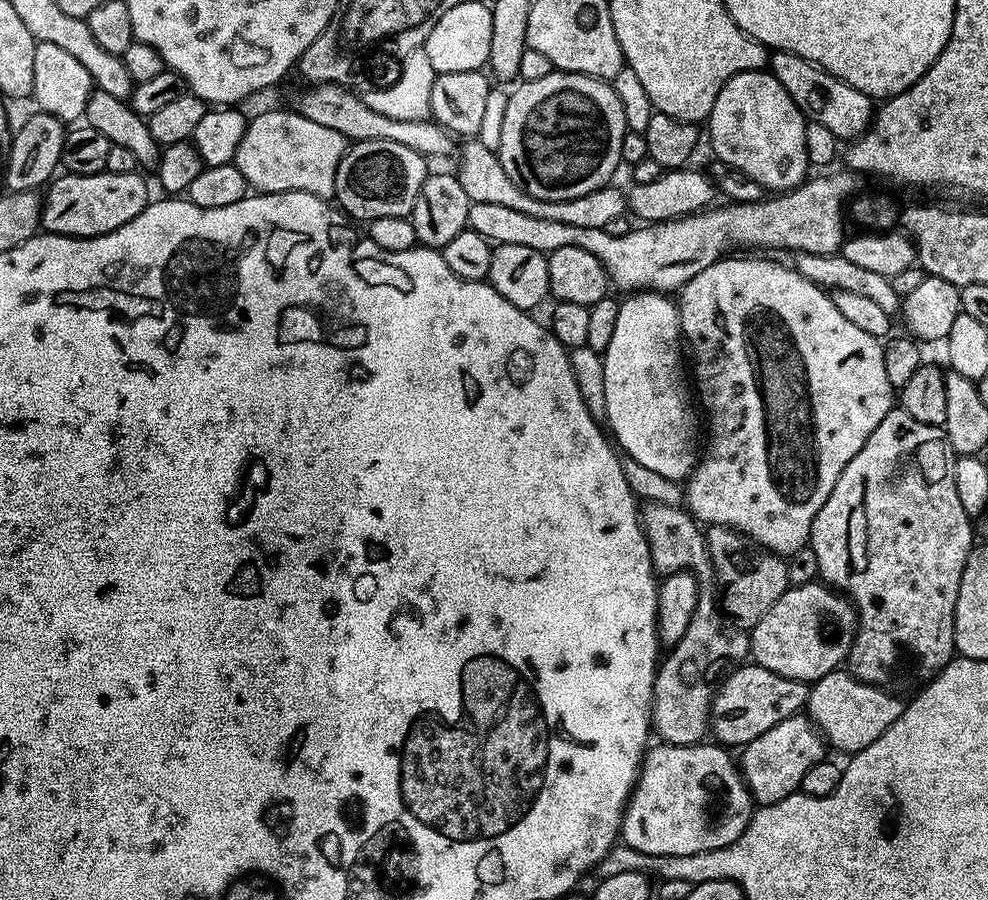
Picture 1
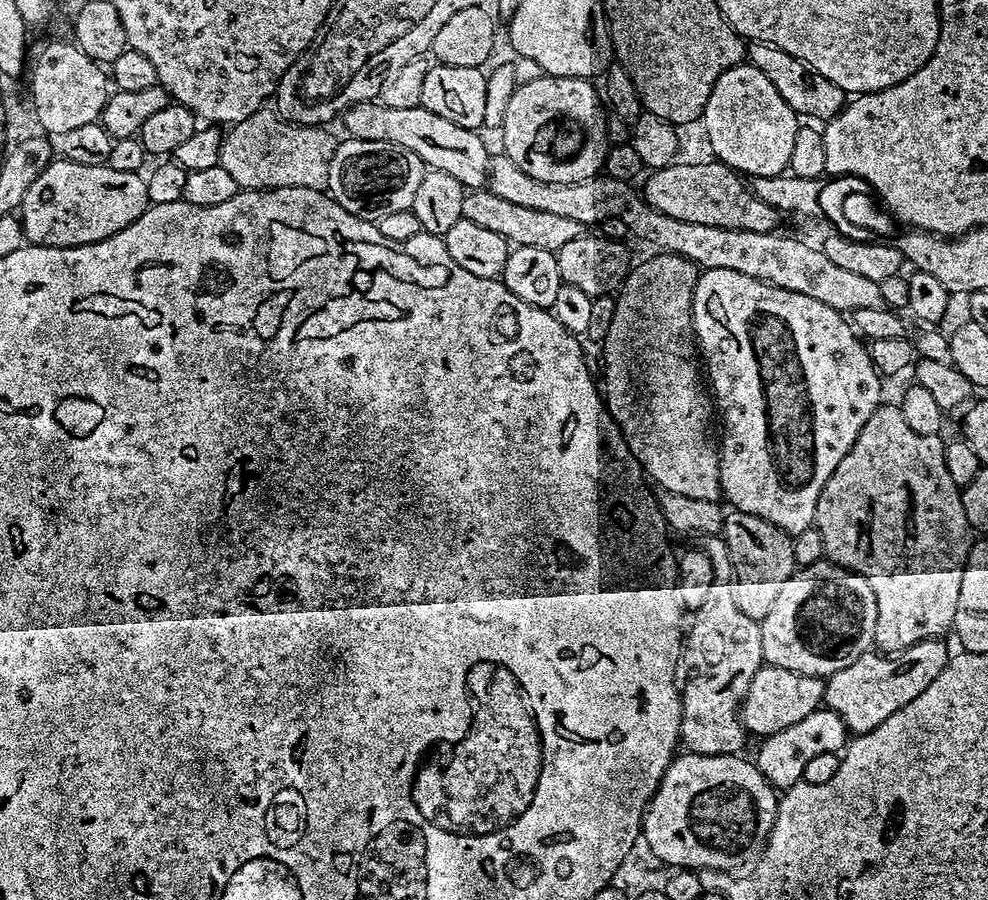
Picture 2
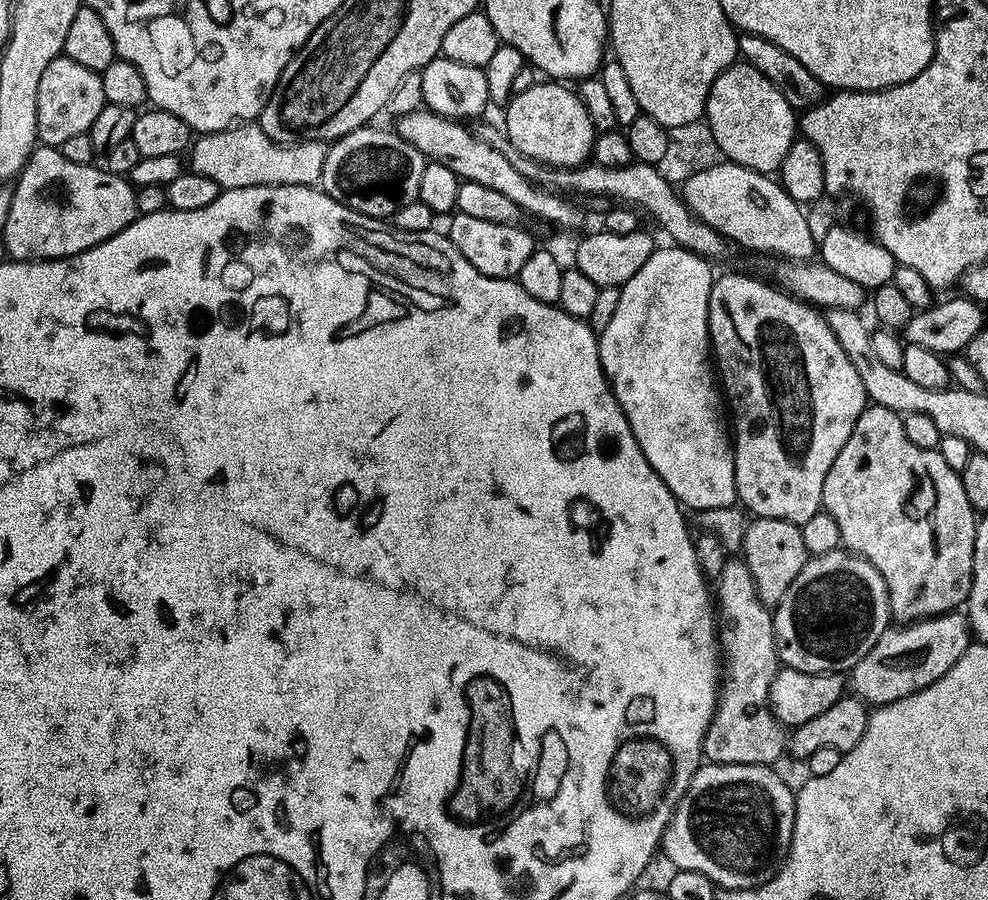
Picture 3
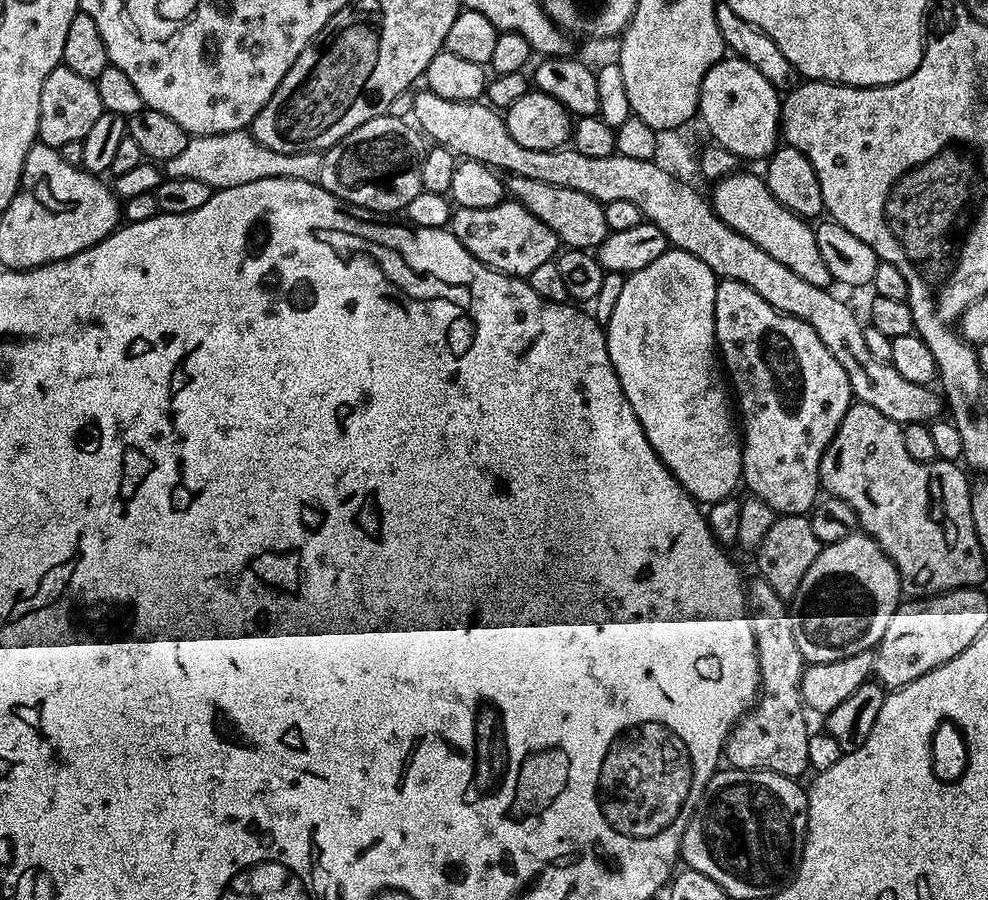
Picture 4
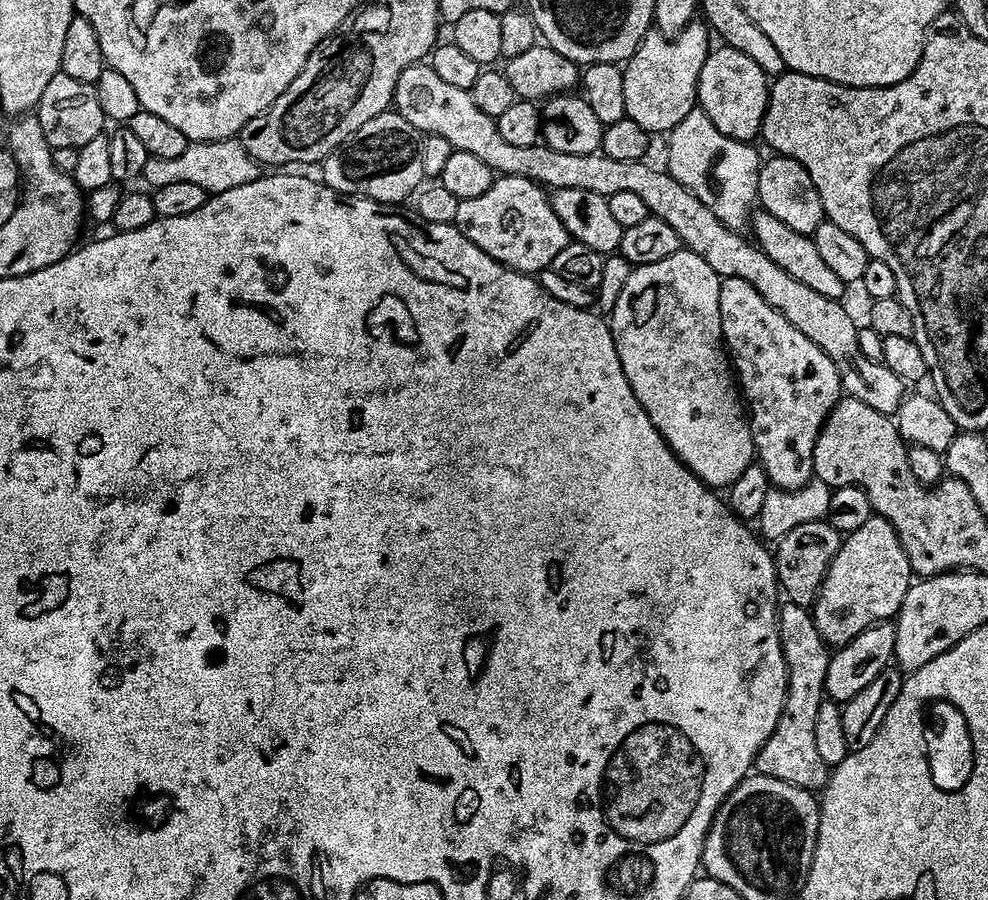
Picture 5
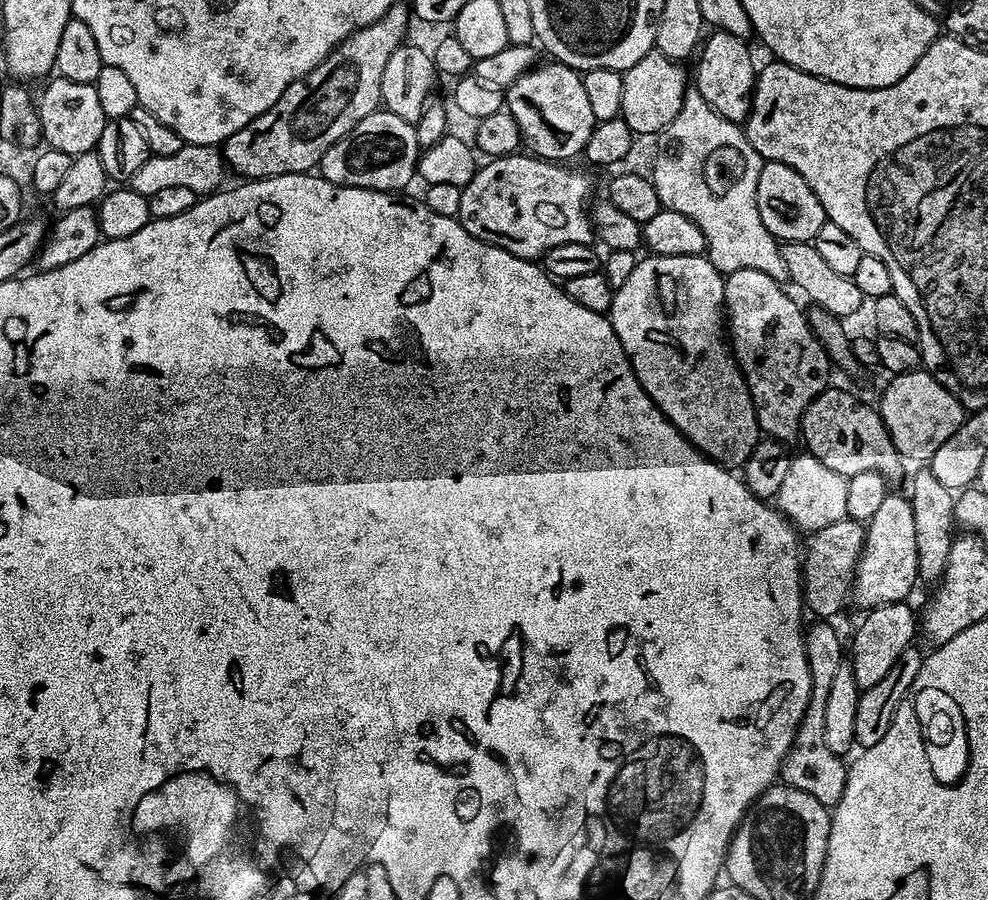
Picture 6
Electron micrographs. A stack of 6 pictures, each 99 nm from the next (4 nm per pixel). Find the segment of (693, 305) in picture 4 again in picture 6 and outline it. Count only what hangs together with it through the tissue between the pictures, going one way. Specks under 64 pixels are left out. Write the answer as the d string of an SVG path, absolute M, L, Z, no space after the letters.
M651 254L637 259L634 271L630 273L630 278L626 278L626 282L622 282L620 288L615 289L612 293L612 310L610 319L614 334L618 334L618 342L622 342L622 350L626 350L628 361L632 364L634 374L638 378L638 382L642 386L642 390L646 390L646 394L650 394L650 398L658 406L658 410L662 410L664 417L681 432L690 443L697 448L703 456L707 456L709 460L715 460L718 464L723 464L725 468L733 470L743 466L750 457L754 446L760 439L762 433L760 431L760 423L756 417L754 410L754 402L748 393L748 383L744 381L744 374L740 370L739 364L736 362L735 355L731 347L724 346L720 349L720 343L725 343L726 328L722 323L722 317L725 315L724 306L724 282L725 277L711 264L707 255L698 256L653 256Z

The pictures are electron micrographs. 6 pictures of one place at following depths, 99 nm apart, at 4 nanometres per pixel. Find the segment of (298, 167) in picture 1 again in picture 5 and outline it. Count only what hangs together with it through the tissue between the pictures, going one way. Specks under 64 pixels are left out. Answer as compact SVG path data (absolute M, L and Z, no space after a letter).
M239 139L201 140L189 142L186 150L178 154L178 158L154 158L149 156L142 180L155 190L162 186L170 186L170 182L194 182L194 186L202 186L209 194L234 190L234 186L246 186L246 182L254 182L262 175L262 166L251 154L240 145Z

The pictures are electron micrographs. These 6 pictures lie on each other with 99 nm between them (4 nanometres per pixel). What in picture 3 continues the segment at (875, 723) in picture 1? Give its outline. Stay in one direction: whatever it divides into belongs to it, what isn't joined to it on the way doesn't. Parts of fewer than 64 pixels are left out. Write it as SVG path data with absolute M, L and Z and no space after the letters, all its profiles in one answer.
M959 611L908 622L903 626L889 626L882 638L874 642L870 654L850 669L851 695L869 706L898 702L898 698L906 698L938 682L938 678L942 678L942 674L962 658L969 643L968 618Z

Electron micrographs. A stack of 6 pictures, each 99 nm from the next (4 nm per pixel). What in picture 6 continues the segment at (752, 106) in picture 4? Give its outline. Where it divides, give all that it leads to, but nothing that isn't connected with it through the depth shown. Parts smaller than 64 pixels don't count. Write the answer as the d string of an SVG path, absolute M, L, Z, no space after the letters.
M716 30L711 35L703 41L698 52L700 65L696 68L696 76L694 72L694 88L722 118L739 125L747 121L752 109L752 92L756 89L758 64L752 61L752 52L747 48L749 45L734 34Z

